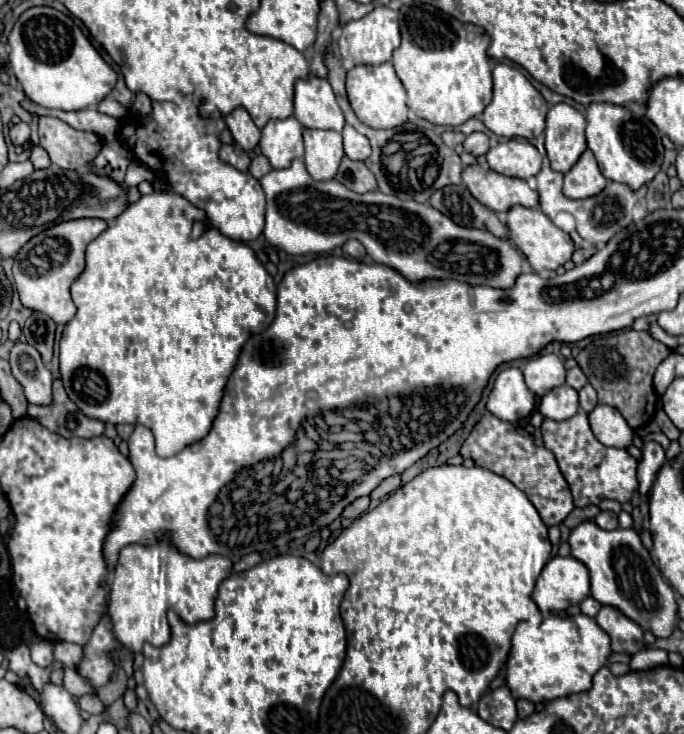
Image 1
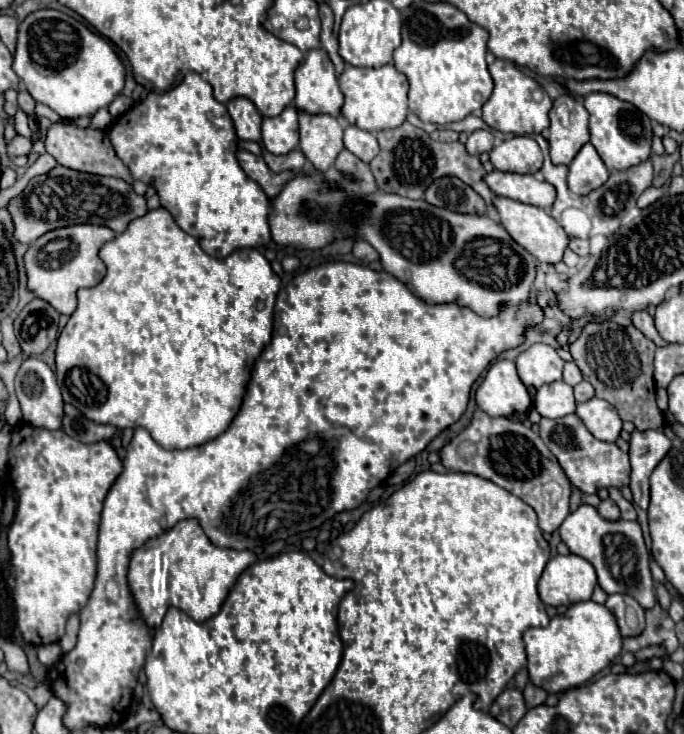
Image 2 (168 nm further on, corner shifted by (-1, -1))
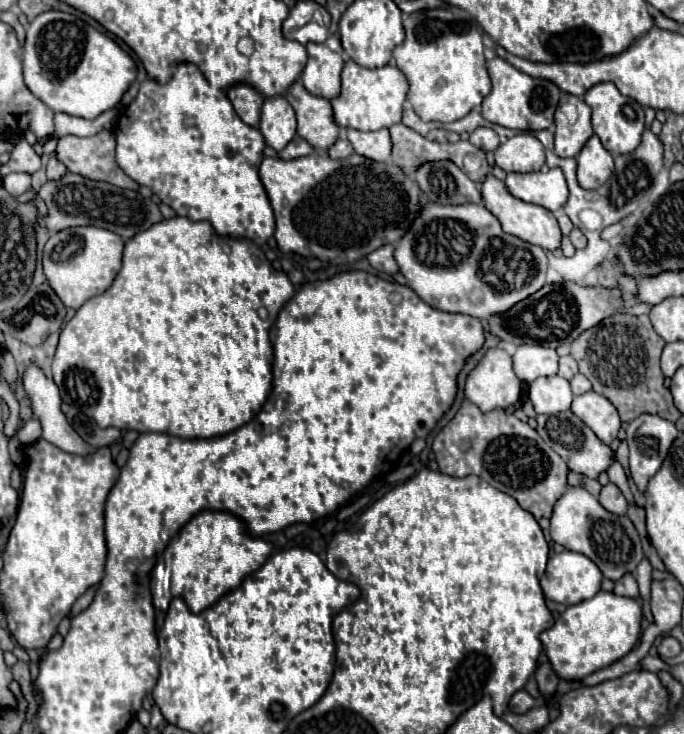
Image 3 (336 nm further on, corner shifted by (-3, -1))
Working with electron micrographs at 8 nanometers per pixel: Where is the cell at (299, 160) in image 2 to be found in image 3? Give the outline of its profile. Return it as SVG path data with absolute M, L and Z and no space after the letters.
M294 137L282 151L280 151L280 157L282 159L296 159L296 157L304 157L304 155L312 155L314 153L314 147L304 141L302 137Z

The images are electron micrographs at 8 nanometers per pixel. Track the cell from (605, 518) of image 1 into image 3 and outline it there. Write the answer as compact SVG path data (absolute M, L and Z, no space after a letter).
M608 483L608 485L602 487L598 501L600 501L602 507L606 507L610 513L614 513L614 515L626 515L628 501L624 499L622 491L620 491L614 483Z

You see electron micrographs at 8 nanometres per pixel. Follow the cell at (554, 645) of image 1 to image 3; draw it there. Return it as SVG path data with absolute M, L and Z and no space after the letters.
M608 591L596 593L578 605L568 607L558 621L540 635L546 655L560 679L582 679L622 659L638 643L642 633L642 607L636 599Z

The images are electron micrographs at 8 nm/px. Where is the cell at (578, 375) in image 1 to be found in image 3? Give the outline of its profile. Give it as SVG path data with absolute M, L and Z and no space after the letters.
M566 355L566 357L560 357L560 367L558 367L558 375L564 377L564 379L572 379L574 375L578 373L578 363Z

